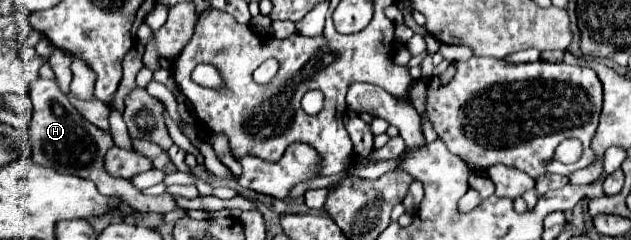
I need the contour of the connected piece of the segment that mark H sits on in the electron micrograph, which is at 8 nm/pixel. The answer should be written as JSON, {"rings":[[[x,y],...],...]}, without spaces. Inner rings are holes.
{"rings":[[[35,80],[31,86],[31,98],[33,98],[33,120],[29,128],[29,138],[33,146],[33,162],[41,166],[55,168],[63,174],[75,174],[87,180],[93,180],[97,190],[101,194],[123,194],[123,202],[133,206],[139,212],[173,212],[177,210],[173,198],[169,194],[161,196],[145,196],[141,190],[137,190],[129,180],[111,176],[105,170],[105,154],[113,146],[113,138],[109,132],[93,126],[87,122],[75,106],[71,106],[69,98],[59,90],[55,80]]]}

